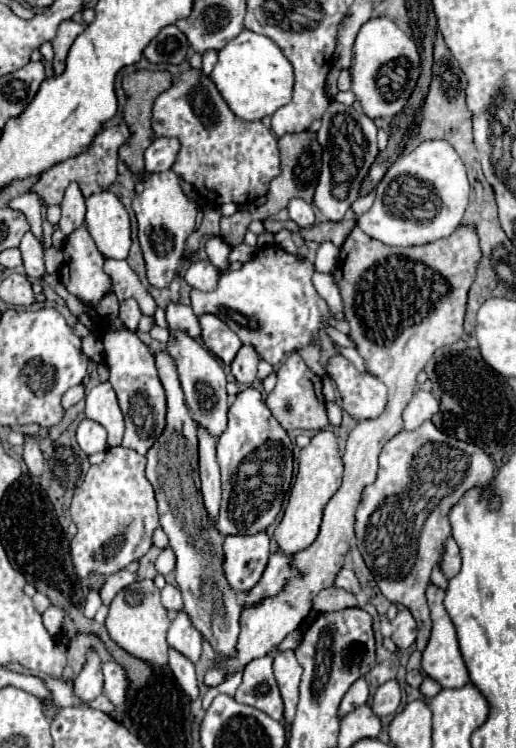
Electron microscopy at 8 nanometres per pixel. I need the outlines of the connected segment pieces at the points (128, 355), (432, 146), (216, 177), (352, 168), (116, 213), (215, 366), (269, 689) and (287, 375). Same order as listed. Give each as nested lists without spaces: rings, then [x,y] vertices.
[[[107,321],[101,323],[99,337],[105,347],[105,363],[111,373],[109,383],[113,385],[119,407],[125,415],[123,445],[137,451],[139,455],[145,455],[165,427],[165,391],[155,369],[155,359],[149,347],[137,335],[127,329],[111,329]]]
[[[425,141],[399,156],[377,185],[373,207],[357,219],[357,225],[369,237],[385,243],[411,247],[449,237],[461,223],[469,199],[469,181],[465,165],[447,141]]]
[[[187,69],[179,81],[163,91],[153,105],[153,131],[155,137],[177,137],[179,153],[173,163],[173,171],[195,187],[195,191],[209,201],[209,197],[261,197],[267,193],[273,177],[279,175],[279,149],[277,135],[261,121],[239,119],[219,95],[215,83],[199,69]]]
[[[333,101],[323,115],[323,125],[317,131],[317,141],[323,147],[323,167],[313,203],[327,217],[327,221],[341,221],[345,217],[345,211],[359,197],[361,181],[379,153],[377,127],[355,107],[345,107]]]
[[[111,191],[87,199],[85,227],[89,229],[103,257],[125,259],[131,247],[131,221],[123,203]]]
[[[159,306],[156,308],[155,325],[169,330],[170,335],[173,335],[173,341],[167,343],[167,351],[177,359],[177,371],[179,371],[179,379],[181,379],[181,385],[183,385],[183,391],[185,391],[185,403],[191,411],[193,421],[199,427],[207,429],[215,439],[219,439],[219,435],[227,427],[227,411],[229,411],[227,391],[225,391],[227,381],[225,381],[223,367],[219,365],[219,361],[213,353],[209,353],[205,347],[195,343],[189,335],[185,335],[183,331],[169,329],[167,323],[165,323],[163,310]]]
[[[261,657],[253,659],[245,669],[243,669],[243,681],[235,691],[235,701],[251,705],[275,721],[283,719],[283,701],[277,689],[277,681],[273,677],[273,659]]]
[[[291,353],[285,363],[277,369],[277,385],[267,395],[265,405],[269,407],[271,415],[281,423],[283,429],[305,429],[305,431],[321,431],[327,427],[327,413],[325,413],[325,399],[321,393],[321,379],[305,365],[299,353]]]

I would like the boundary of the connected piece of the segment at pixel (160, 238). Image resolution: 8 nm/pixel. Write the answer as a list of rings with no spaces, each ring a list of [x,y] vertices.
[[[165,171],[155,173],[145,181],[143,193],[133,199],[133,211],[139,223],[139,241],[147,265],[147,279],[155,287],[165,287],[175,275],[179,275],[185,241],[195,231],[197,205],[181,191],[179,177],[173,171]]]

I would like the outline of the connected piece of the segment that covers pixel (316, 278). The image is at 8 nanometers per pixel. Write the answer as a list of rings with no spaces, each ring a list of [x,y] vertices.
[[[315,273],[313,275],[313,285],[317,289],[317,293],[327,301],[327,305],[331,307],[331,311],[335,313],[337,319],[343,319],[343,311],[341,311],[341,297],[337,291],[337,285],[333,283],[331,275],[323,275],[323,273]]]

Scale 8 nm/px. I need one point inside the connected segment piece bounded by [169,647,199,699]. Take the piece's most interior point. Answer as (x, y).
(182, 668)

